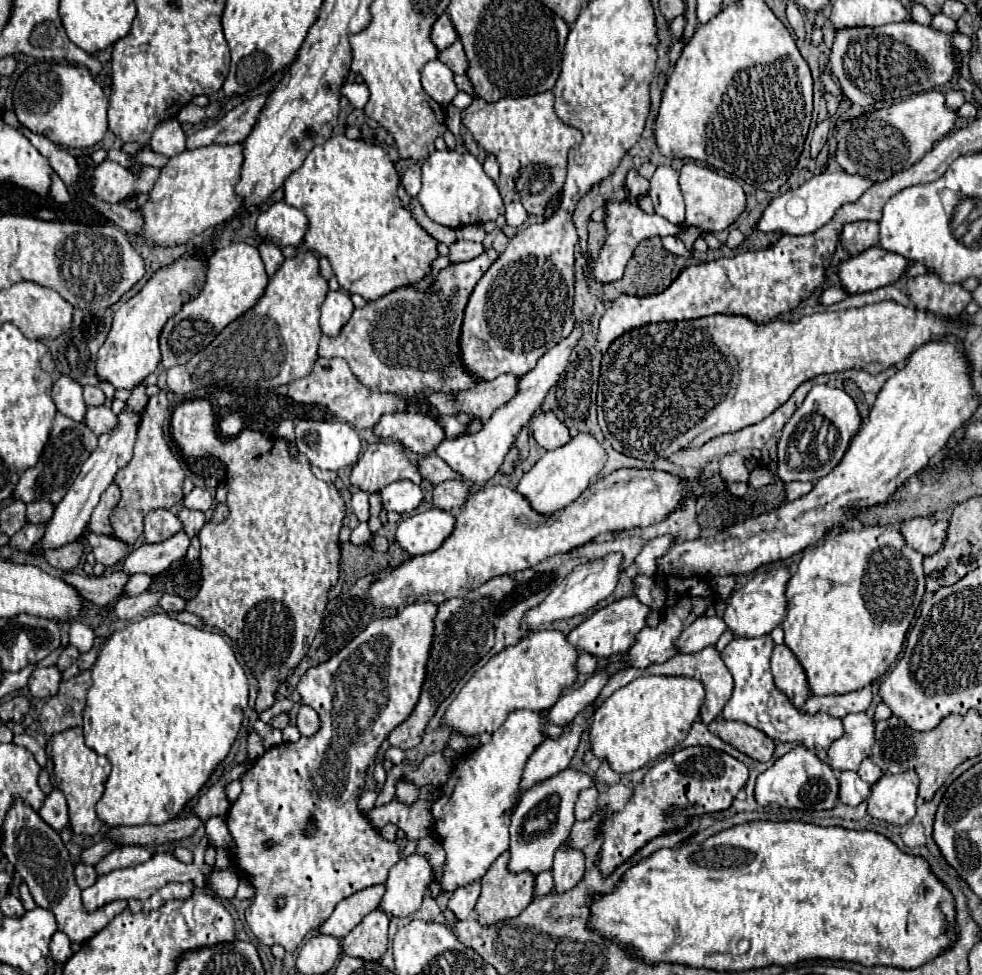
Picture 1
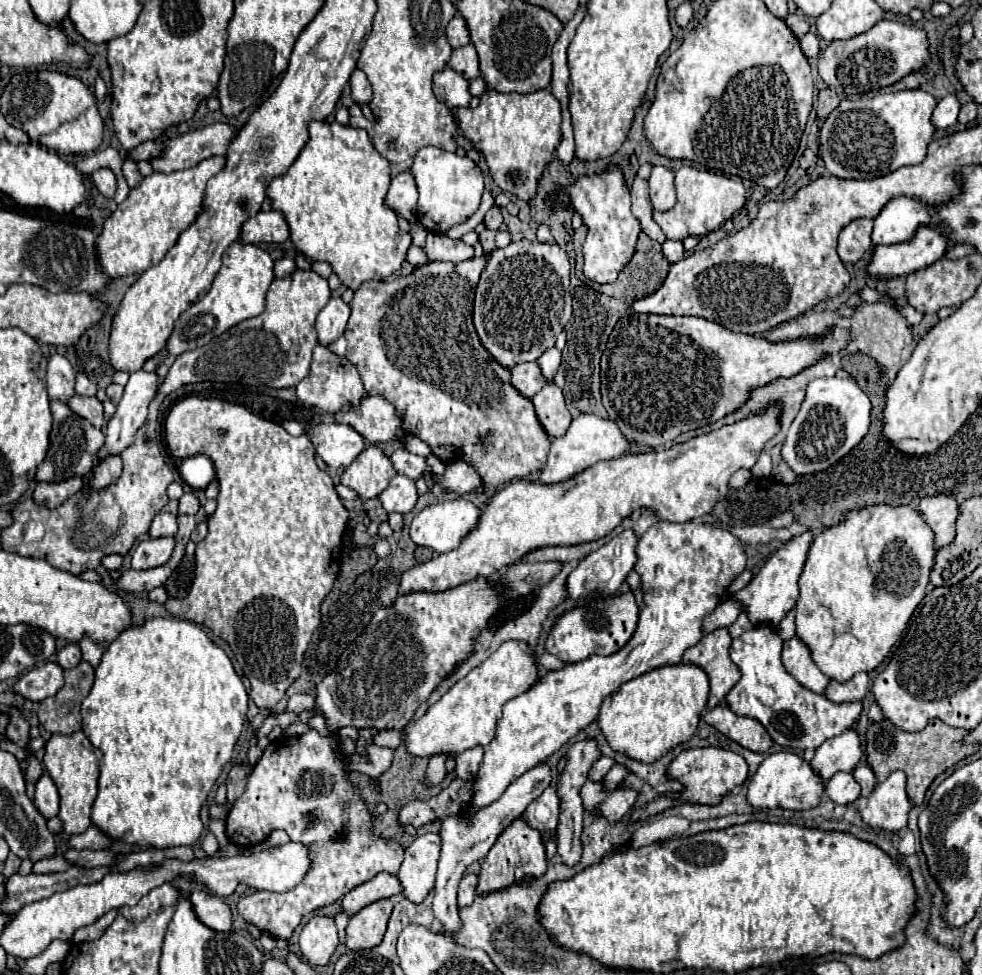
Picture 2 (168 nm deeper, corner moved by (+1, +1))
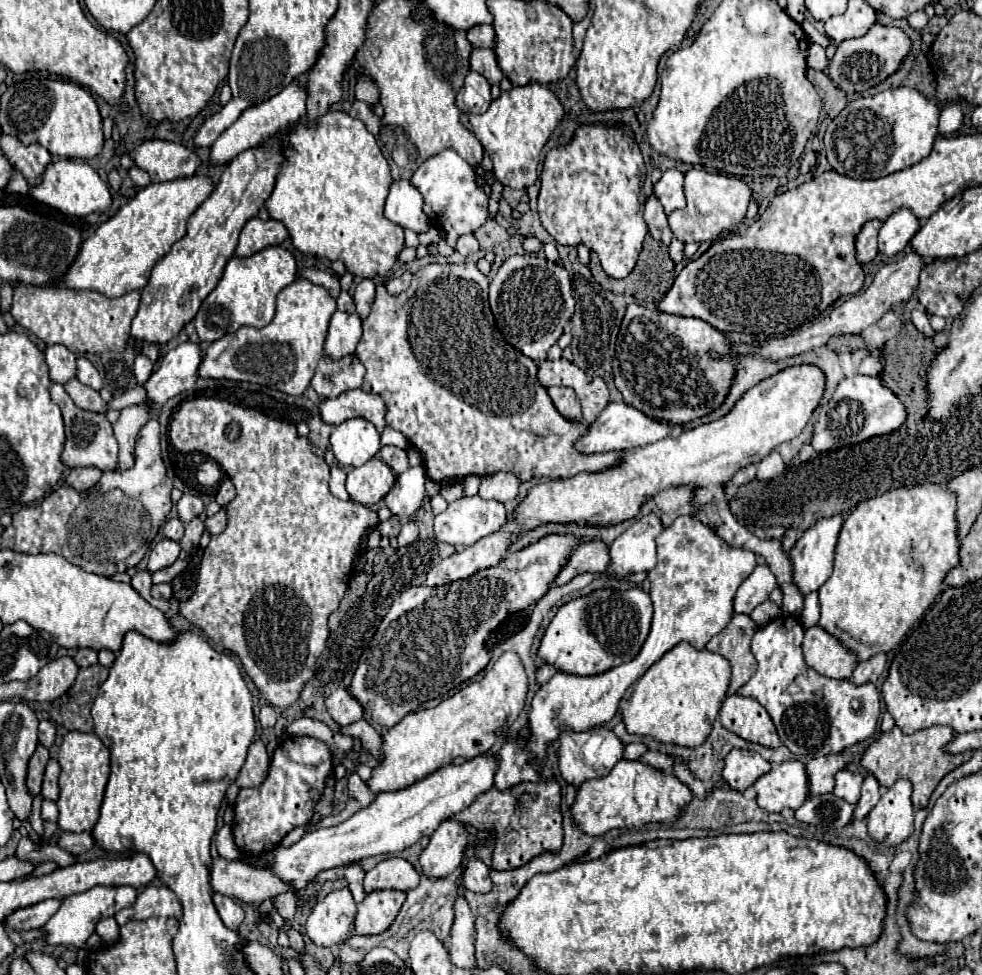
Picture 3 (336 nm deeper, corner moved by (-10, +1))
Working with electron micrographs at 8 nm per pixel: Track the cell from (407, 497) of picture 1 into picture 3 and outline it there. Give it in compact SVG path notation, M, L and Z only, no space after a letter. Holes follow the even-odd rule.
M411 466L407 472L399 474L395 486L385 496L387 508L399 518L411 518L423 504L425 478L427 472L423 466Z

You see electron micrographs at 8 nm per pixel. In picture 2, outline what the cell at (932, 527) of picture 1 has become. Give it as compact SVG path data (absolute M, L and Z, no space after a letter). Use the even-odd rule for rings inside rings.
M938 492L920 500L918 510L936 534L936 548L948 546L956 536L956 518L960 514L960 504L952 492Z

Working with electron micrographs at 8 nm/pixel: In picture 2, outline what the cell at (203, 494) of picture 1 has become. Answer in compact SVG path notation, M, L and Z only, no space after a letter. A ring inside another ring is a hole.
M186 492L180 500L178 500L178 514L196 514L200 510L200 502L194 496L194 492Z

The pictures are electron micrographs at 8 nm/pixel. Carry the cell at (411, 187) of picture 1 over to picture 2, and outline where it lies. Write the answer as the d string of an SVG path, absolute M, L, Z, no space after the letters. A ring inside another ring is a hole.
M402 172L392 178L390 190L386 194L384 206L394 210L398 216L406 218L408 222L416 220L416 202L418 202L418 190L416 182L410 172Z

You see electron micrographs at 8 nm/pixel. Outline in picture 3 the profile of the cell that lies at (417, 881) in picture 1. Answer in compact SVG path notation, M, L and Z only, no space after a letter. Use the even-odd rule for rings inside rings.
M455 820L441 822L419 856L421 874L427 878L447 878L453 874L465 856L467 842L469 836L463 824Z

